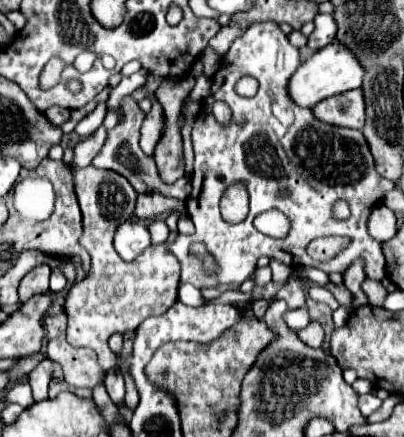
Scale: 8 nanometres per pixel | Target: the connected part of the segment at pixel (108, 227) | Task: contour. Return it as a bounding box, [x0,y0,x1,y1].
[65,166,179,372]

